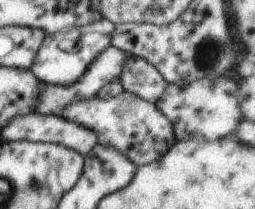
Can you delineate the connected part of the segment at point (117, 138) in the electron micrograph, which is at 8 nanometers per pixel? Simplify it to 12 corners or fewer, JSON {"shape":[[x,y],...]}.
{"shape":[[125,90],[58,115],[137,167],[181,137],[156,103]]}

